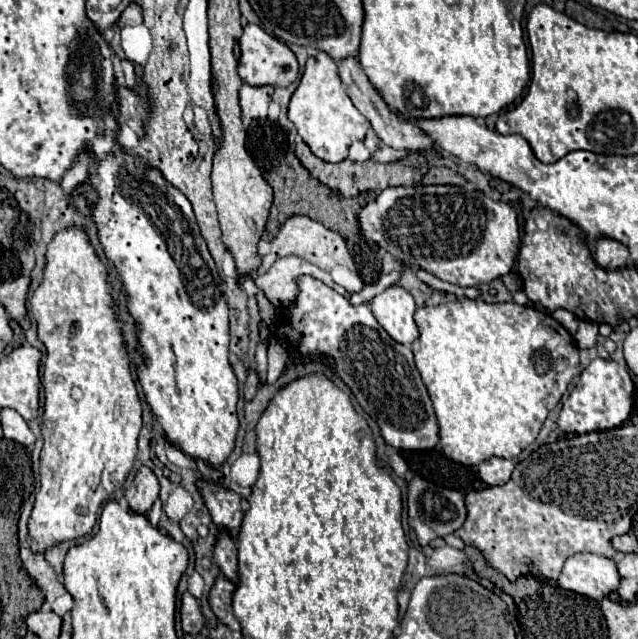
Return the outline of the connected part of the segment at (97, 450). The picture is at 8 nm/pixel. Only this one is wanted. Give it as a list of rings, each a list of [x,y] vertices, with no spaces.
[[[68,228],[58,232],[50,242],[44,280],[30,300],[32,314],[38,322],[38,338],[48,350],[42,378],[45,406],[40,428],[44,438],[40,452],[40,490],[28,520],[28,540],[34,554],[46,554],[56,544],[92,534],[98,508],[126,482],[136,460],[142,406],[130,374],[130,360],[122,346],[120,324],[114,318],[110,284],[106,278],[108,270],[98,260],[86,232]]]

